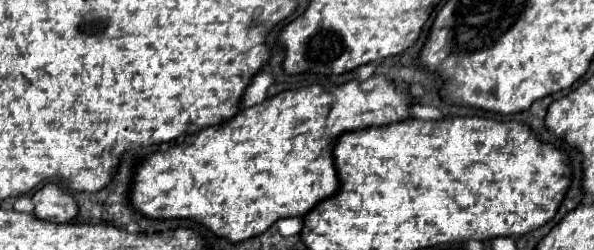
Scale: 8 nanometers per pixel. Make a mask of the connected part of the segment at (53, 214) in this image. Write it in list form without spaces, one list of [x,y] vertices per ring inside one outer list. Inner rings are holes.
[[[54,183],[44,185],[32,197],[34,203],[34,217],[50,223],[68,223],[76,217],[76,201],[64,189]]]

